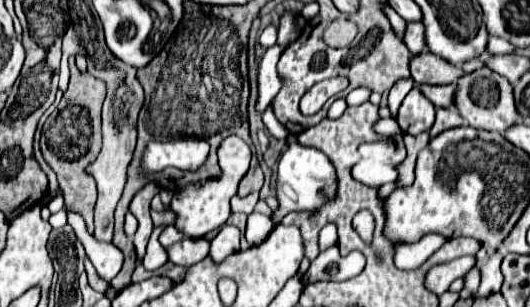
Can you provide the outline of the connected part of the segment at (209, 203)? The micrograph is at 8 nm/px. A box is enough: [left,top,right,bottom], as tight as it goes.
[170,135,250,239]

